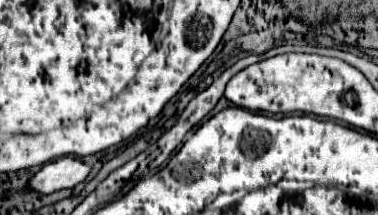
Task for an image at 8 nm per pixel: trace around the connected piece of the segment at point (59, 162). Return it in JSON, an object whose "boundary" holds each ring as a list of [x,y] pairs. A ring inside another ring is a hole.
{"boundary":[[[61,157],[51,163],[45,163],[29,181],[27,189],[41,193],[41,195],[51,195],[61,189],[73,189],[81,181],[87,179],[91,167],[77,159],[77,157]]]}

